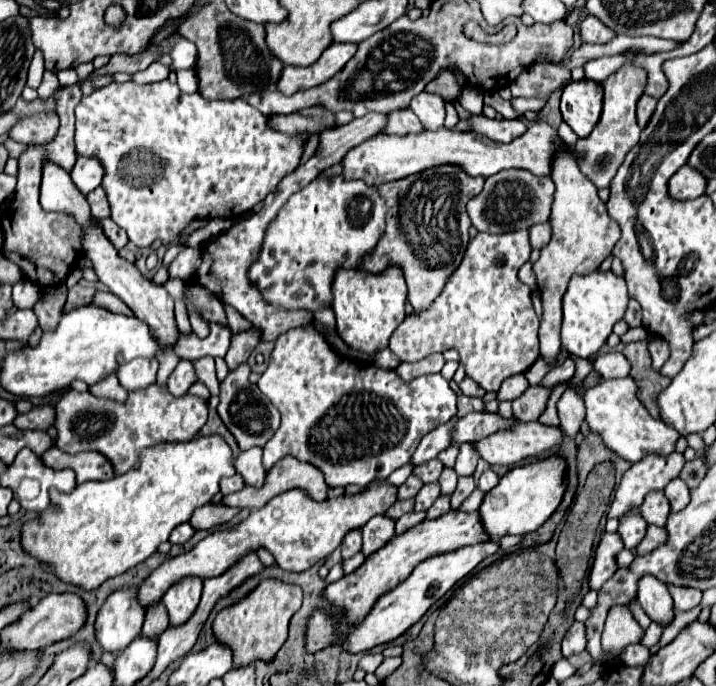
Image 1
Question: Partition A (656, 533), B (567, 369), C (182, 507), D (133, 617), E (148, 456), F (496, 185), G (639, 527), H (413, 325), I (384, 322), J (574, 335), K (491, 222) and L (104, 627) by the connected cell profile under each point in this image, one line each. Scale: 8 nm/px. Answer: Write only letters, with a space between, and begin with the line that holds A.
A
B
C E
D L
F K
G
H
I
J

